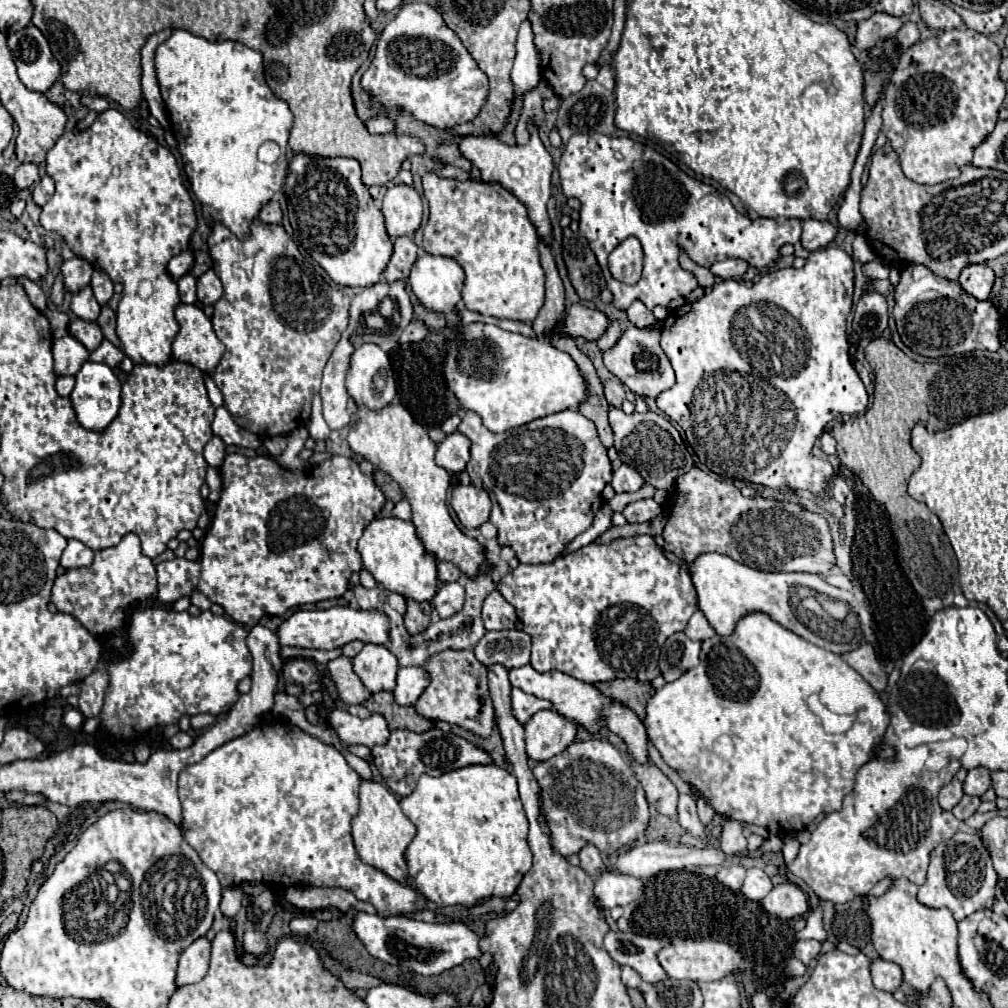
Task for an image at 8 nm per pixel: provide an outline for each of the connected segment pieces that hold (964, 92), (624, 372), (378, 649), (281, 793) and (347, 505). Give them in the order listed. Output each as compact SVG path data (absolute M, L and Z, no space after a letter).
M946 30L940 36L916 42L900 56L886 90L882 132L896 150L906 178L918 184L940 184L956 178L960 168L970 164L972 150L994 130L1006 96L1006 82L1000 78L1000 62L1000 48L988 36L974 30Z
M630 326L610 350L604 350L604 364L626 388L638 396L656 398L662 390L674 386L674 370L660 348L660 326L654 330L638 330L636 326Z
M364 644L364 648L352 660L352 664L354 672L360 676L360 680L372 694L396 688L398 660L388 648L376 644Z
M260 724L254 730L250 730L248 734L240 736L240 738L234 738L232 742L226 742L224 746L218 746L206 758L202 758L200 762L196 762L192 766L186 766L180 772L180 776L178 776L178 794L180 794L180 802L182 802L182 814L184 814L182 834L184 834L186 842L198 852L202 862L218 876L222 888L240 886L242 882L254 882L254 880L256 882L264 882L264 884L276 882L276 884L284 884L284 886L344 888L344 890L352 892L358 900L372 904L376 908L376 914L382 916L382 918L388 918L388 916L410 916L410 914L422 912L422 910L428 908L428 900L416 888L408 888L408 886L392 880L382 870L362 862L358 852L356 852L356 848L354 848L352 834L350 834L350 822L360 812L360 798L358 798L360 782L362 782L362 778L358 776L358 772L346 762L346 758L334 746L328 746L320 738L306 734L296 724Z
M228 454L224 458L222 466L218 468L218 472L220 472L220 480L222 480L222 492L220 492L220 500L216 502L216 512L214 512L212 526L208 528L208 532L206 532L206 536L202 540L202 556L200 556L200 560L190 562L186 558L174 558L174 560L160 562L156 566L156 572L158 572L158 598L160 598L162 604L172 604L172 602L176 602L178 598L182 598L186 594L190 596L192 588L198 588L200 592L204 592L208 596L210 602L220 604L232 620L252 628L264 616L280 616L282 618L282 616L286 616L286 612L290 612L296 606L314 604L314 602L330 600L330 598L340 598L350 588L348 586L350 576L354 572L362 570L362 562L360 562L360 554L356 550L356 542L360 540L360 534L364 534L364 526L368 526L368 522L372 522L372 518L378 518L380 510L386 504L386 496L380 490L380 486L374 482L372 476L364 474L360 470L360 466L352 458L348 458L348 456L330 456L328 460L324 460L320 464L314 464L314 466L308 466L308 468L304 468L300 472L290 472L290 470L280 468L270 456L246 458L242 454Z

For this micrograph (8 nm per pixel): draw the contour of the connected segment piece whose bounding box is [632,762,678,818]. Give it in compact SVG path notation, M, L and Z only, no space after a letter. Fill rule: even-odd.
M632 762L632 770L646 790L648 804L652 804L660 814L676 818L678 816L678 808L676 808L678 806L678 790L676 790L676 786L654 764L640 766L640 764Z

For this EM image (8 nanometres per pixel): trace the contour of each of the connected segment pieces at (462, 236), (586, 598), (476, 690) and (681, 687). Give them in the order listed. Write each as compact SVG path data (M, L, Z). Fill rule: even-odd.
M426 172L422 176L422 186L430 206L430 218L424 228L424 250L428 254L450 256L464 268L466 282L462 300L466 308L484 316L532 322L544 304L544 270L540 266L538 234L524 204L520 204L512 192L504 190L496 182L460 182L452 178L440 178L436 172Z
M632 536L632 538L618 538L612 540L610 544L598 544L592 542L576 552L570 552L562 558L558 558L552 564L538 564L538 566L528 566L528 564L518 564L518 568L510 570L498 586L498 592L516 608L518 620L524 626L524 632L530 634L532 638L532 668L540 670L540 672L564 672L576 680L588 682L588 684L596 684L596 682L612 682L616 678L636 678L642 682L652 682L660 670L658 670L658 656L660 656L660 648L666 642L666 638L674 632L684 630L684 626L688 624L688 618L696 612L696 588L692 586L692 578L688 578L688 572L678 564L672 562L670 558L664 556L662 548L654 542L652 536Z
M470 650L440 652L428 660L426 670L430 672L430 686L414 704L416 712L422 714L424 718L456 724L480 738L488 738L494 730L496 714L494 714L494 706L488 694L486 666L476 660L474 652Z
M754 612L754 614L748 614L744 616L734 634L732 636L714 636L714 638L708 638L702 642L702 654L700 654L700 664L698 668L692 668L688 672L684 672L678 680L674 682L668 682L664 684L664 688L656 690L656 694L648 700L648 706L646 706L646 718L644 718L644 726L648 730L648 738L652 740L652 744L658 748L662 760L674 768L680 778L684 782L688 782L690 786L694 786L698 790L698 794L708 800L712 804L712 808L716 810L716 814L720 816L726 816L726 818L736 818L736 820L742 820L742 822L748 822L748 824L756 824L756 826L762 826L766 828L770 834L780 834L780 832L800 832L804 830L816 816L820 814L830 814L830 812L836 812L840 810L842 806L842 800L844 796L852 790L854 786L854 778L858 774L858 770L872 760L874 756L874 748L878 746L878 756L880 758L890 758L890 756L896 756L896 750L892 746L888 746L884 742L884 734L886 734L886 726L890 722L890 714L888 714L887 704L880 698L876 690L872 690L872 686L856 672L852 670L852 666L848 666L844 662L842 656L834 654L834 652L828 652L824 648L818 648L814 646L812 642L800 638L798 634L782 628L780 624L776 624L770 616L766 614L760 614L760 612ZM720 738L730 738L732 746L730 746L730 756L724 756L722 748L720 748Z

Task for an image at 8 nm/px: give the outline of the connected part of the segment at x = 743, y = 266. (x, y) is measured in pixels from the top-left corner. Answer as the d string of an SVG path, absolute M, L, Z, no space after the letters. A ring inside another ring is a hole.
M728 258L728 260L722 260L722 262L716 262L710 272L722 280L726 278L742 278L748 270L748 262L744 260L738 260L738 258Z

